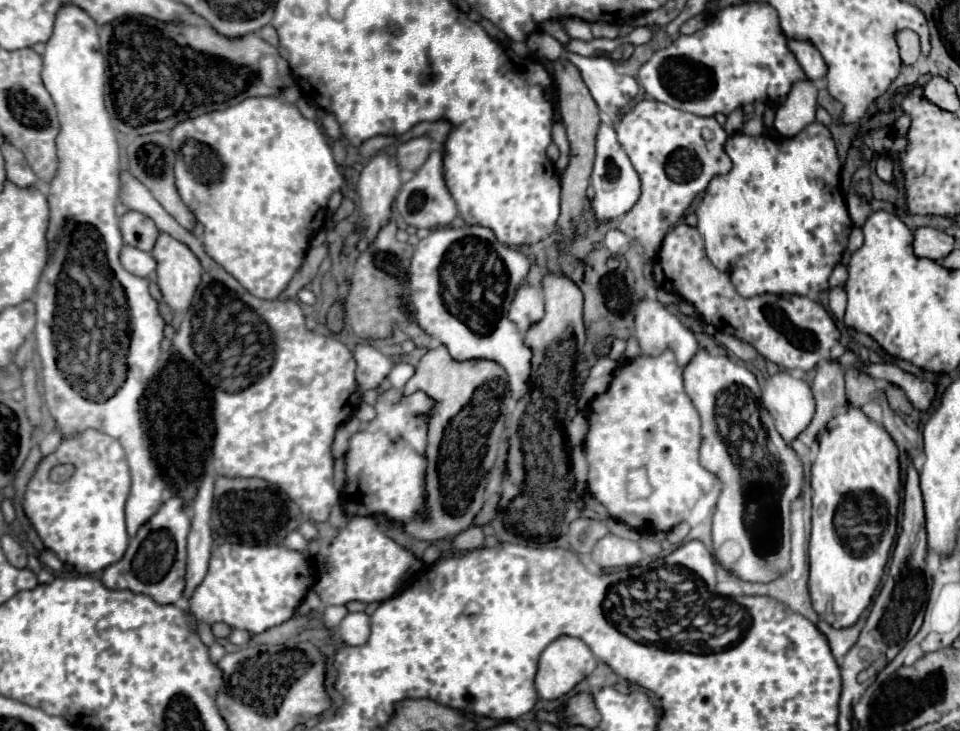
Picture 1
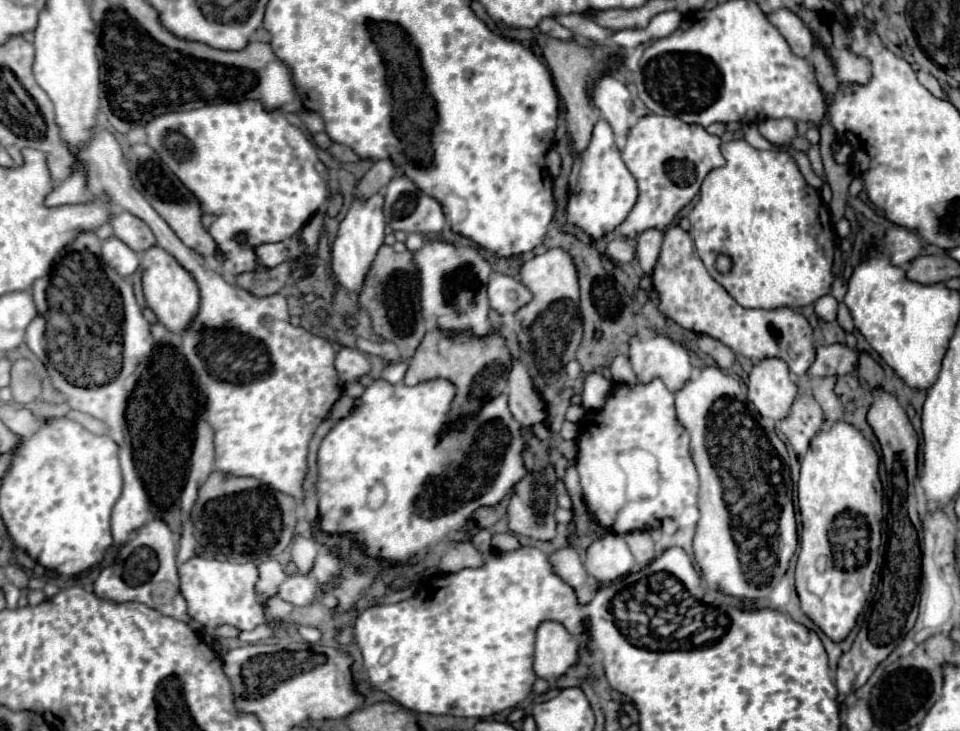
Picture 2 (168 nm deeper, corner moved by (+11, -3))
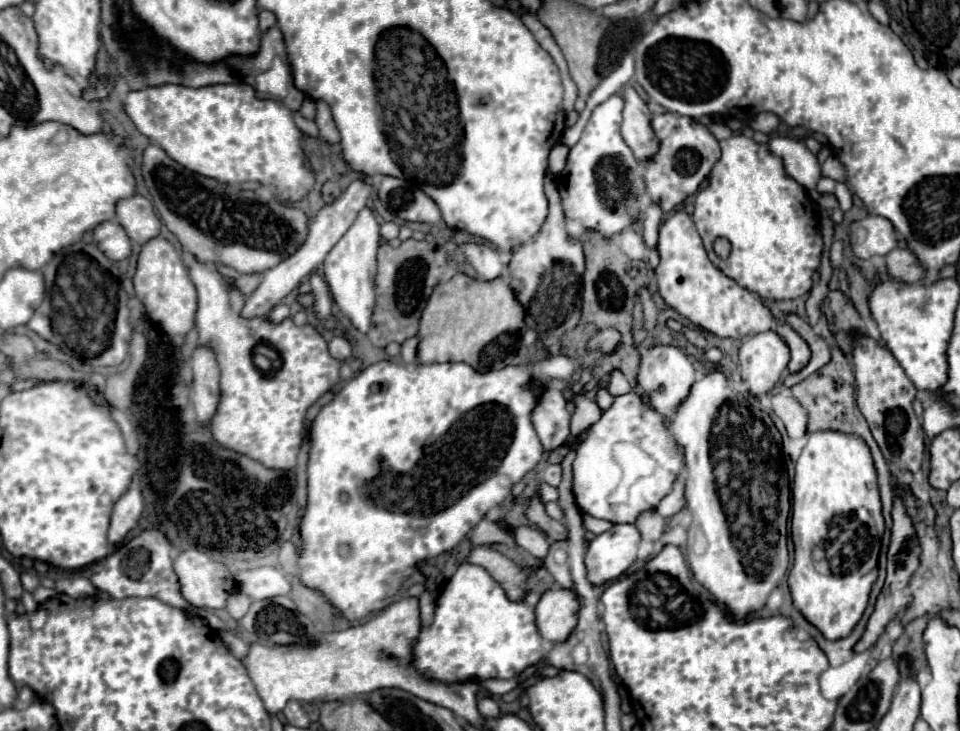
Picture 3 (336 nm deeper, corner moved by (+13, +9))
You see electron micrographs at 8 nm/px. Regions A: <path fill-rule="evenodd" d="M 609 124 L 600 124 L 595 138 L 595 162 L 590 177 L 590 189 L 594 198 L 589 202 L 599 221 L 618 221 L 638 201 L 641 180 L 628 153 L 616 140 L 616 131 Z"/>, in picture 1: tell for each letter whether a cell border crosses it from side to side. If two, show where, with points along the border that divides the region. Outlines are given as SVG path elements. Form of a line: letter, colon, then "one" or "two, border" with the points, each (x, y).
A: one

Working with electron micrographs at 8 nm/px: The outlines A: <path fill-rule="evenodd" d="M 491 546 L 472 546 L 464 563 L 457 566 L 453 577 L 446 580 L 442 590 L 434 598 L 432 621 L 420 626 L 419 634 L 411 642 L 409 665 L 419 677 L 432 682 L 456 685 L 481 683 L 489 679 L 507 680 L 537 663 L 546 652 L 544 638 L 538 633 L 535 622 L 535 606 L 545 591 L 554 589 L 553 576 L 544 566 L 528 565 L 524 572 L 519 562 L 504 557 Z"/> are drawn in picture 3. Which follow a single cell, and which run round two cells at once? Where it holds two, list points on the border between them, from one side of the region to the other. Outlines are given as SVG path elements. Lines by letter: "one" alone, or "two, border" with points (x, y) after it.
A: two, border (465, 562), (483, 567), (511, 599), (518, 599), (523, 594), (525, 573)

